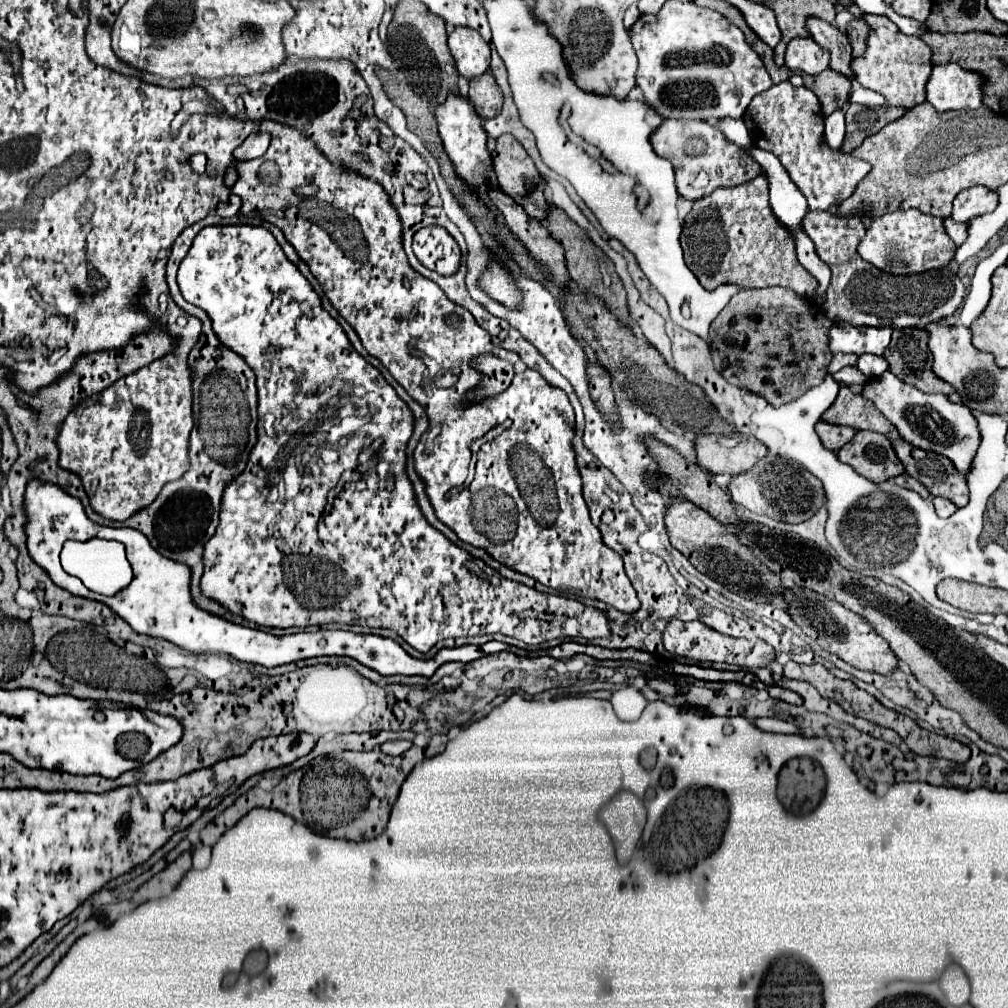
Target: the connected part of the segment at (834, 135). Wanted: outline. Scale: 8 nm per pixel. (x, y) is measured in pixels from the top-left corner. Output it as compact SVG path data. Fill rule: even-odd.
M835 111L831 117L825 117L825 141L829 147L841 147L845 137L845 113Z

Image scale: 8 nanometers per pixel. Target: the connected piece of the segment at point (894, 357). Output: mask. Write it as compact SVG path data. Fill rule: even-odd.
M897 329L893 331L891 343L883 357L889 361L889 371L903 379L903 383L913 385L925 393L951 395L955 389L939 379L931 369L933 355L927 347L927 339L929 335L923 329Z

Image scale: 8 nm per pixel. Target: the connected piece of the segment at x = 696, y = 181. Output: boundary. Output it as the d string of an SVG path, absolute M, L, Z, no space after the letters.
M663 119L663 123L653 131L649 141L659 157L665 157L673 163L677 193L691 201L709 195L717 187L743 185L761 173L759 163L755 163L751 155L729 143L717 127L705 121Z

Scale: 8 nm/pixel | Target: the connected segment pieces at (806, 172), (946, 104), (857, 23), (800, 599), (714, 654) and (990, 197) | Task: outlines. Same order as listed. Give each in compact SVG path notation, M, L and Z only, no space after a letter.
M789 81L773 85L751 101L743 119L755 145L779 157L793 183L805 195L809 211L827 211L831 205L841 205L871 171L867 161L823 145L821 105L817 95L807 87L793 87Z
M955 63L935 65L927 83L927 101L937 111L977 109L983 105L983 77Z
M855 19L853 23L849 23L849 43L853 47L853 57L859 57L865 51L865 35L867 35L867 25L861 19Z
M793 587L787 593L787 605L789 605L789 615L793 617L793 621L807 631L805 635L817 639L817 643L837 655L839 659L843 659L845 663L861 669L861 671L873 671L879 675L889 675L897 669L899 659L895 657L895 653L891 651L889 643L875 633L875 629L871 627L871 623L867 619L863 619L861 615L845 609L841 603L827 599L825 595L819 595L811 589L799 589Z
M673 619L663 631L663 645L673 655L699 661L733 663L735 639L705 627L701 621L683 623Z
M971 187L961 191L953 201L953 219L971 221L973 217L991 213L997 207L997 191L985 187Z

